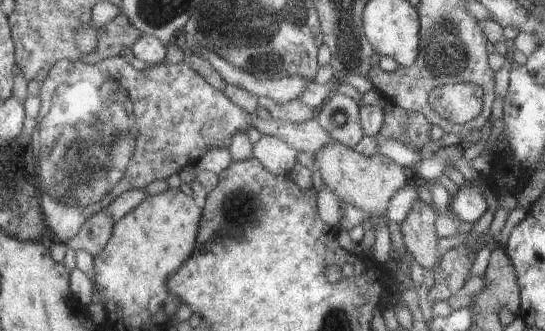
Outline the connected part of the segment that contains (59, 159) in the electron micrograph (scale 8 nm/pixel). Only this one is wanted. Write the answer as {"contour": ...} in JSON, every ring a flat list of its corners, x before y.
{"contour":[[120,56,104,58,94,64,86,64,86,62,71,61,68,58,62,58,49,68,46,73,46,78,40,83,39,101,39,111,35,116,36,126,34,126,31,136,21,134,17,137,17,140,22,142,23,139,23,142,32,142,32,144,36,146,36,152,38,152,38,158,36,158,36,160,40,162,42,174,38,174,38,181,33,178,35,177,34,174,29,174,29,177,25,178,26,181,34,187,34,192,36,192,36,196,38,196,45,230,53,234,54,238,62,243,66,243,67,240,70,240,87,218,90,218,93,214,104,209,119,194,127,190,142,189,152,181,166,179,170,174,174,172,178,173,178,170,185,166,198,166,206,151,212,150,212,147,216,146,218,148,228,148,234,134,238,134,238,132,248,134,250,126,258,128,261,136,274,136,274,138,278,138,278,140,282,140,282,142,292,146,294,150,298,152,308,152,308,154,314,154,314,152,318,152,324,144,333,142,332,138,326,134,326,130,318,124,317,118,312,118,312,120,304,122,292,123,288,122,288,120,278,120,274,118,261,119,256,113,248,114,246,110,236,106,229,98,226,98,222,91,216,90,216,88,212,87,206,80,202,79,202,77,191,68,187,58,175,64,168,64,163,61,160,62,160,64,154,64,152,66,147,65,144,70,136,70]]}

